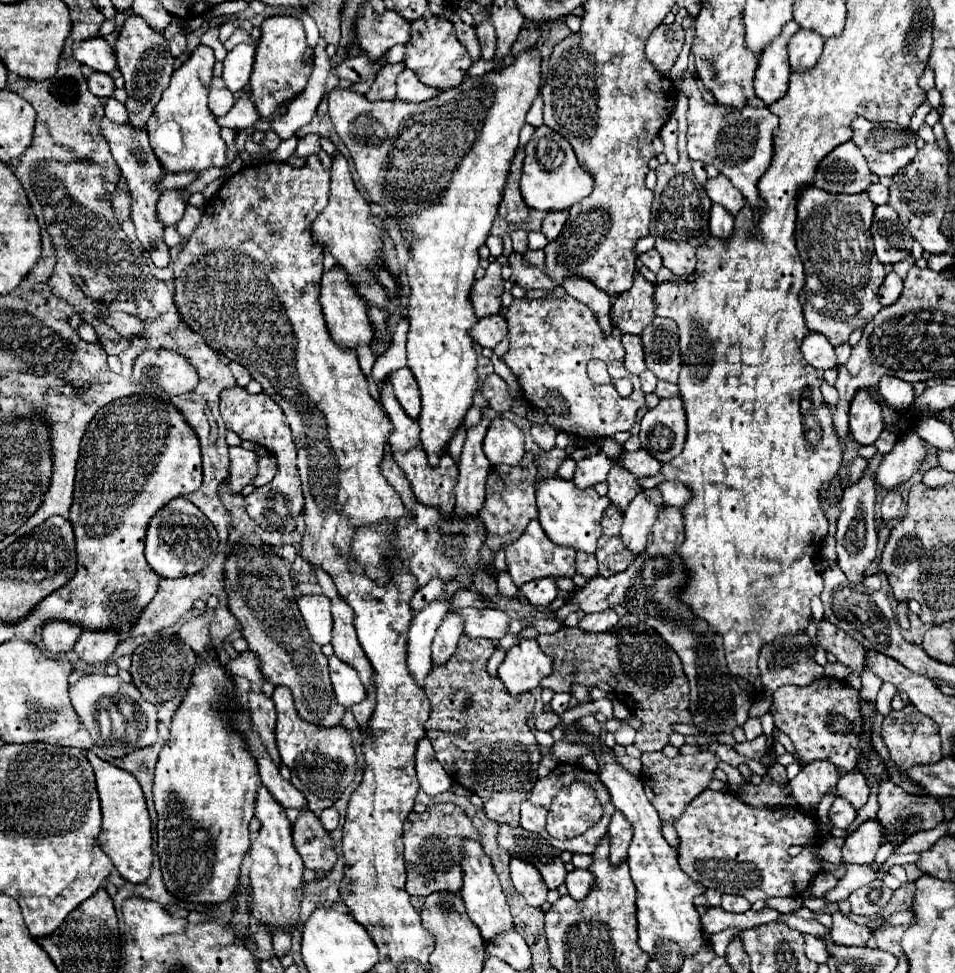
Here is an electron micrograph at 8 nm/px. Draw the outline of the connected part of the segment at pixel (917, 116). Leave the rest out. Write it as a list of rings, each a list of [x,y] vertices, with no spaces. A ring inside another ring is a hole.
[[[921,104],[917,110],[915,110],[915,114],[913,114],[913,118],[911,118],[911,124],[909,124],[909,130],[913,130],[913,132],[917,132],[919,130],[919,126],[925,122],[925,116],[931,112],[931,104]]]

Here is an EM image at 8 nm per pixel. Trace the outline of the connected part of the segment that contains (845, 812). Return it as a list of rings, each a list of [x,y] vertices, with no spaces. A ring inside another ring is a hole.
[[[835,798],[829,810],[829,820],[835,828],[847,828],[855,820],[855,808],[849,802],[845,802],[843,798]]]

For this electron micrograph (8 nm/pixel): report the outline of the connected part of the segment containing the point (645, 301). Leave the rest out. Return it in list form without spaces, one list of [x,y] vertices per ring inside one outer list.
[[[635,272],[633,288],[613,300],[613,322],[621,332],[641,334],[643,328],[655,318],[653,308],[655,284]]]

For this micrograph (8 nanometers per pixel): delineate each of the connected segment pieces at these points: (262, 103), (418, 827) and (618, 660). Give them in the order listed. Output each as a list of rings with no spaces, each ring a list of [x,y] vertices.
[[[275,14],[265,18],[265,22],[261,24],[261,38],[255,50],[255,64],[249,82],[253,94],[251,100],[263,118],[269,118],[281,102],[291,100],[303,92],[313,70],[311,66],[303,64],[301,56],[305,54],[305,50],[307,50],[305,30],[301,20],[297,20],[297,16]]]
[[[455,804],[429,806],[423,814],[411,812],[405,820],[403,844],[407,866],[407,892],[411,896],[429,896],[431,892],[459,892],[463,884],[461,844],[465,838],[479,840],[477,830],[461,808]]]
[[[631,614],[621,616],[617,626],[609,632],[591,634],[591,632],[585,632],[579,628],[563,626],[555,634],[539,634],[537,642],[539,642],[541,650],[547,656],[551,656],[551,660],[553,660],[553,674],[551,674],[553,686],[547,686],[549,680],[545,678],[545,680],[541,680],[543,688],[551,688],[553,692],[563,692],[563,658],[565,658],[565,666],[569,672],[565,686],[569,686],[569,682],[573,682],[573,680],[577,680],[577,684],[585,684],[585,686],[593,686],[597,682],[607,682],[619,700],[627,700],[627,704],[631,704],[631,700],[633,700],[633,714],[643,724],[635,736],[635,746],[641,752],[663,750],[669,744],[669,736],[673,734],[673,724],[691,724],[693,722],[691,710],[689,710],[689,684],[685,680],[685,672],[681,668],[679,656],[651,626],[641,624],[641,620],[637,620],[635,616],[631,616]]]

